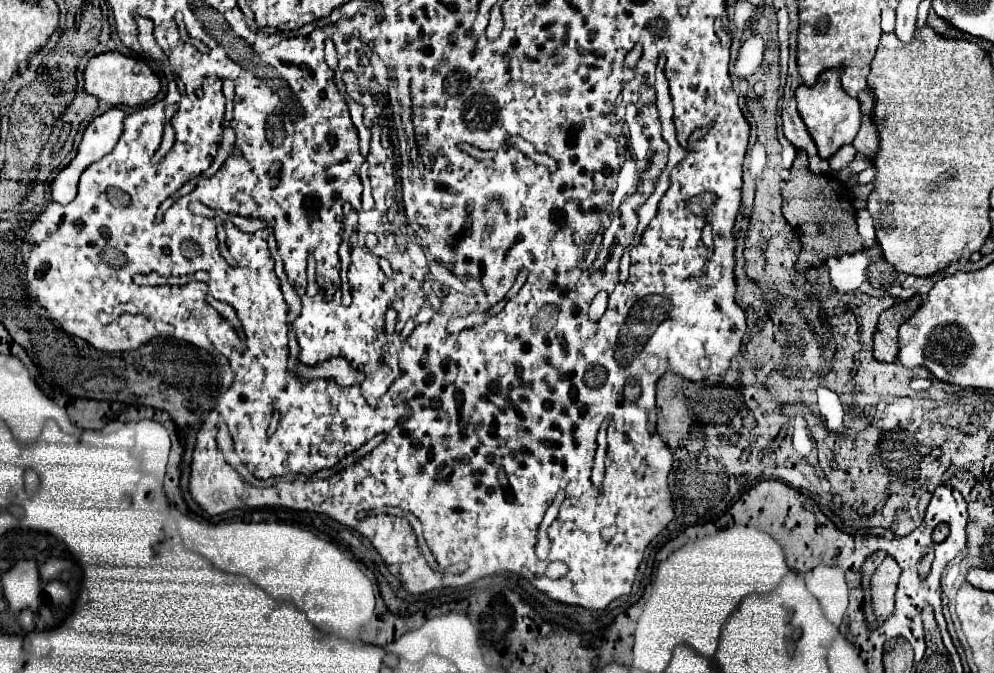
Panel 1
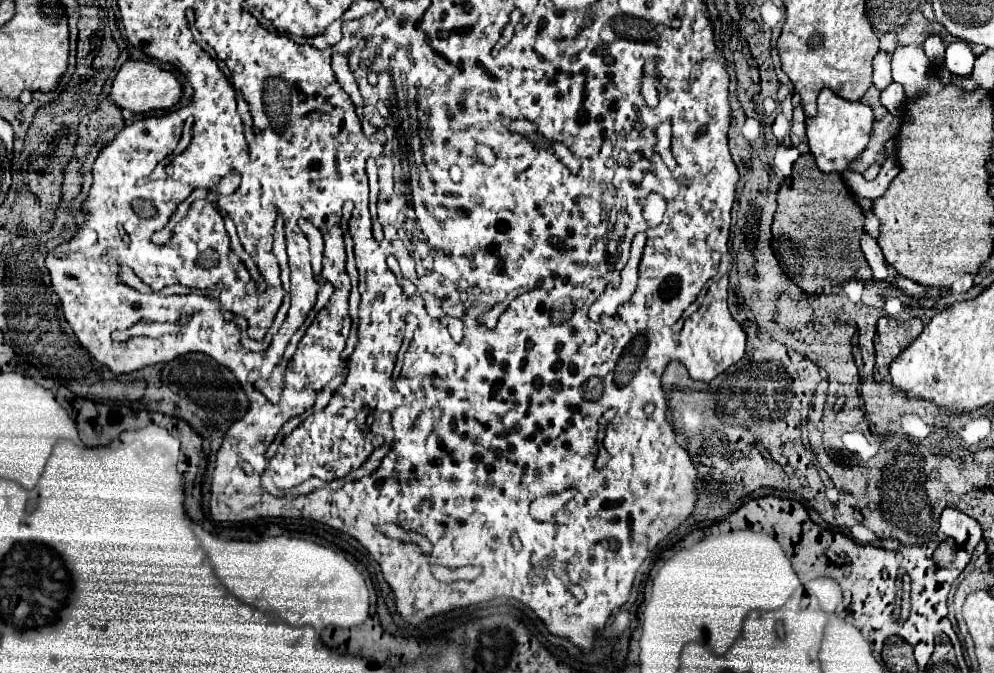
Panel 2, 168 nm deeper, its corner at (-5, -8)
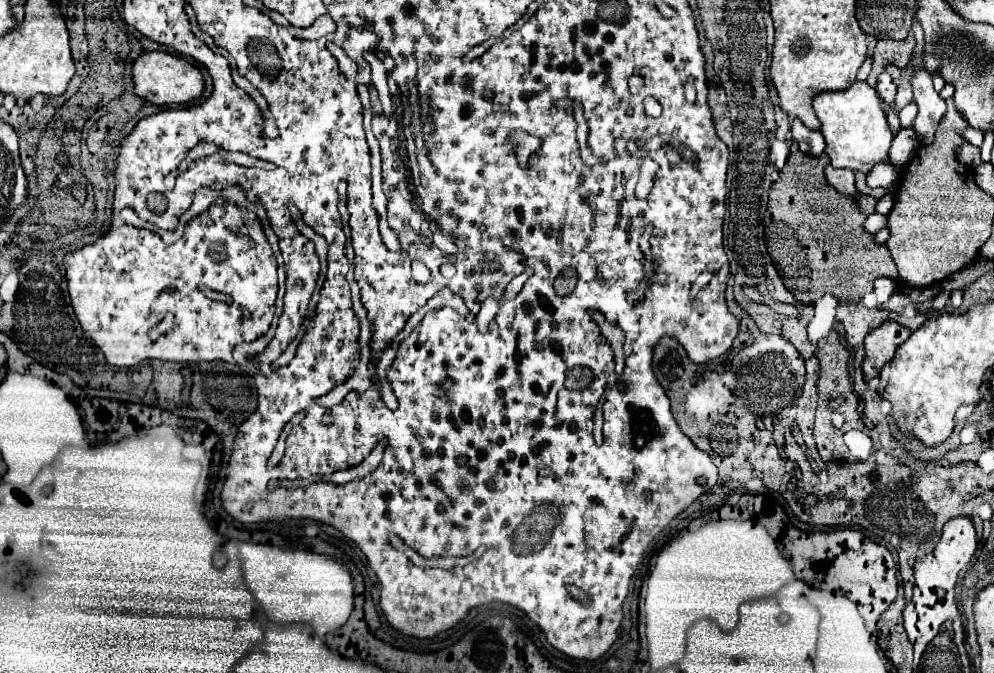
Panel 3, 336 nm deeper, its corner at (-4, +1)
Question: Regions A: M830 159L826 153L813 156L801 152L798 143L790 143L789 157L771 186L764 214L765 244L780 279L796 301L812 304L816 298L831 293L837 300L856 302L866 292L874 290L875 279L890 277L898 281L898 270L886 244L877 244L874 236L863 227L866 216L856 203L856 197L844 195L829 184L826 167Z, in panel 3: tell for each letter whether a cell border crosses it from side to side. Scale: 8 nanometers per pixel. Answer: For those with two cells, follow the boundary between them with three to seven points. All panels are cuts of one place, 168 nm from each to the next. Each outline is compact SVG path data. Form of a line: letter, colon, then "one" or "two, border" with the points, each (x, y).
A: one

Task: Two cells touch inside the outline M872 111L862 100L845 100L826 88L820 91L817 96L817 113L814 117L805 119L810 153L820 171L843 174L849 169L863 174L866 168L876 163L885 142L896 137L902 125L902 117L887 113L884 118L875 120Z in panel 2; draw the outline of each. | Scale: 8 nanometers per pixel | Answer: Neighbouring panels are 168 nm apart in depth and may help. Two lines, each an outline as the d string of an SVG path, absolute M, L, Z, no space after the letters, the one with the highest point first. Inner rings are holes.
M826 88L820 91L817 96L817 113L814 117L805 119L810 153L820 171L843 174L860 159L873 133L875 115L872 111L862 100L845 100Z
M887 113L884 118L875 120L873 122L873 133L871 133L871 140L866 149L864 149L863 155L860 159L851 164L850 171L863 174L866 168L876 163L876 158L880 150L883 150L883 145L890 138L895 138L900 125L902 125L902 117L893 116L893 114Z

